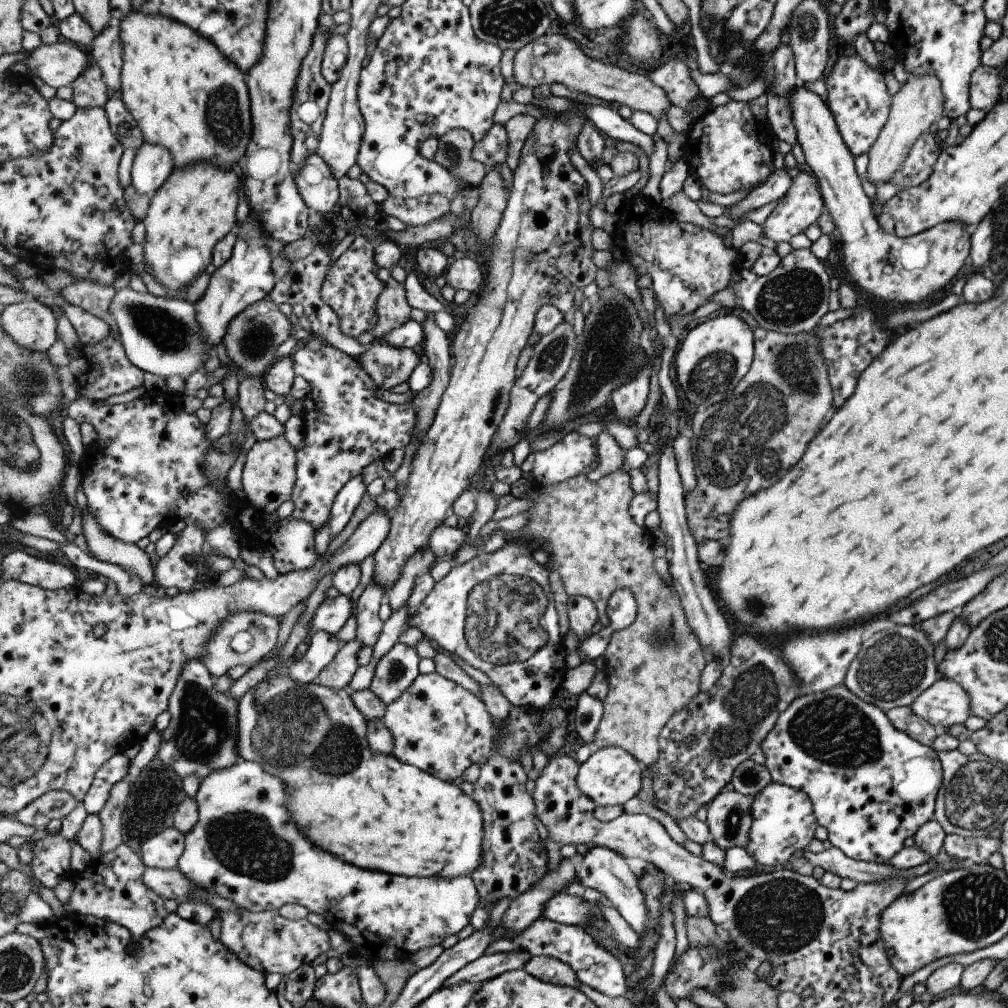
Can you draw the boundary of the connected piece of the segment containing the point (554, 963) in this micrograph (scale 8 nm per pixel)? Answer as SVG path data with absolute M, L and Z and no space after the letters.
M546 955L529 957L525 969L538 980L555 985L579 989L582 984L574 971L556 957Z

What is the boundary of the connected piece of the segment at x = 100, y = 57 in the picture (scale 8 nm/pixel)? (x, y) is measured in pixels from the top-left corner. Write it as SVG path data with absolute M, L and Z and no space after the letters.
M115 19L107 30L97 35L90 51L98 66L103 70L105 84L111 93L122 90L123 40L121 22Z

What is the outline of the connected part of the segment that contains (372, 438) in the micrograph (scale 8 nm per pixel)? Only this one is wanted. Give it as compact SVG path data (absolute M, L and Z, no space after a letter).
M325 344L321 350L306 346L296 352L293 358L295 373L308 381L311 391L302 413L305 436L298 446L297 483L290 499L294 504L292 515L295 520L309 522L318 531L321 526L329 524L339 492L342 492L352 479L359 477L361 472L366 471L377 460L384 460L394 451L407 448L411 444L415 436L418 415L412 401L401 405L379 400L378 386L362 368L362 364L335 346Z

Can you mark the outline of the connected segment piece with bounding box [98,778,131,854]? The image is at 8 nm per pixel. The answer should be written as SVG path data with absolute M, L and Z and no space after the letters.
M126 778L117 782L111 790L111 797L99 818L102 820L104 830L103 850L100 854L107 854L124 844L123 841L123 816L126 812L127 802L130 796L131 781Z

